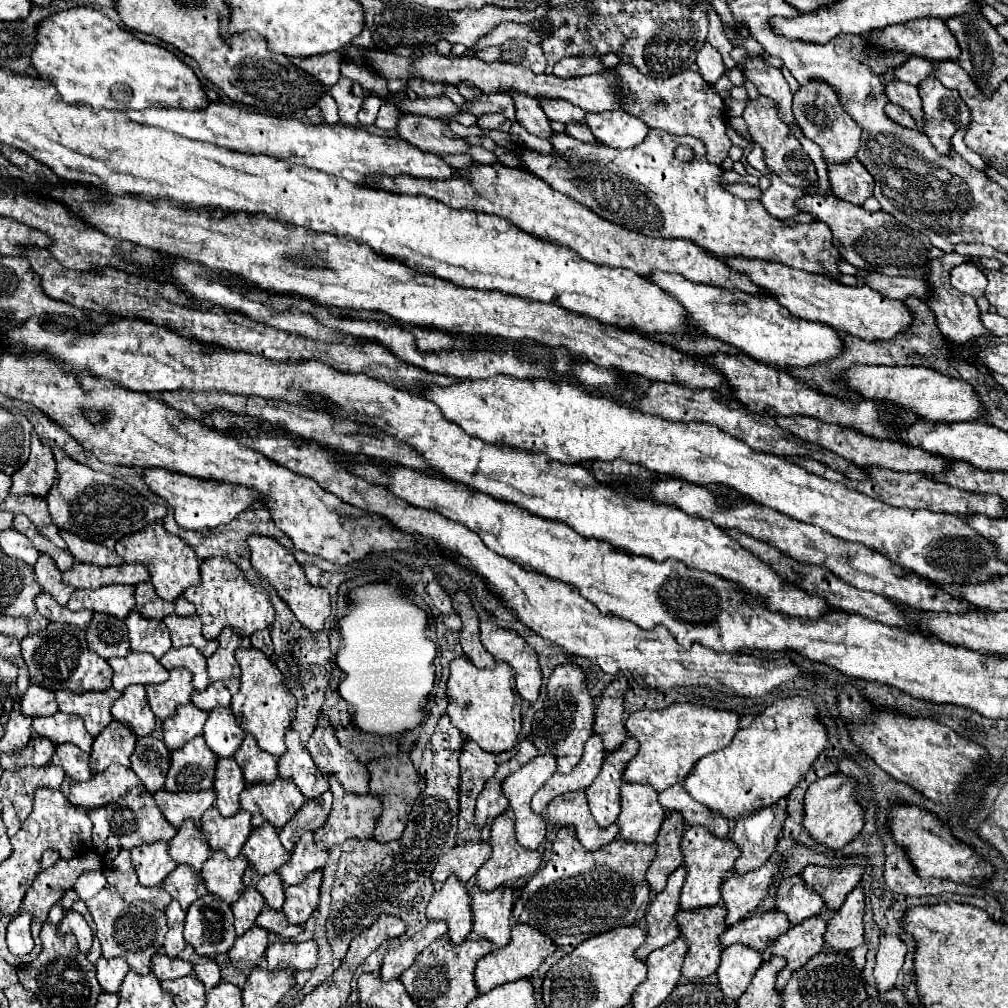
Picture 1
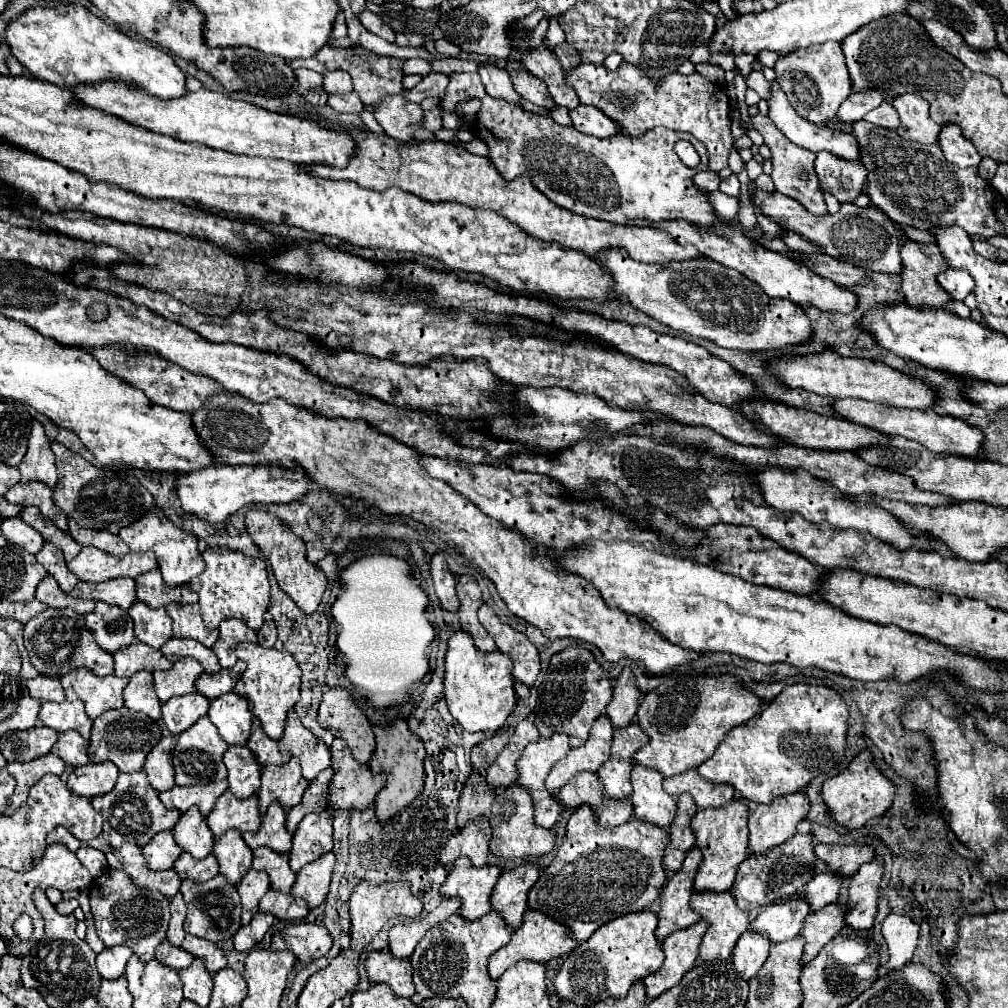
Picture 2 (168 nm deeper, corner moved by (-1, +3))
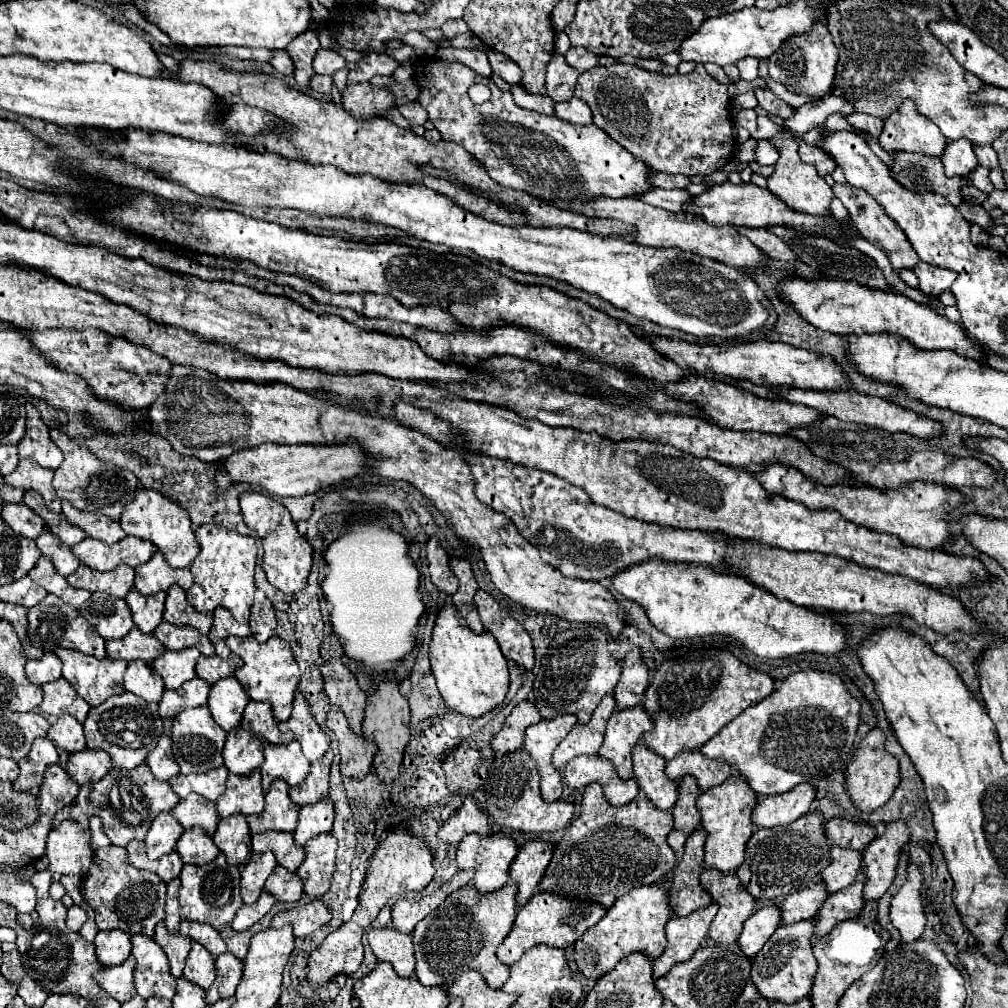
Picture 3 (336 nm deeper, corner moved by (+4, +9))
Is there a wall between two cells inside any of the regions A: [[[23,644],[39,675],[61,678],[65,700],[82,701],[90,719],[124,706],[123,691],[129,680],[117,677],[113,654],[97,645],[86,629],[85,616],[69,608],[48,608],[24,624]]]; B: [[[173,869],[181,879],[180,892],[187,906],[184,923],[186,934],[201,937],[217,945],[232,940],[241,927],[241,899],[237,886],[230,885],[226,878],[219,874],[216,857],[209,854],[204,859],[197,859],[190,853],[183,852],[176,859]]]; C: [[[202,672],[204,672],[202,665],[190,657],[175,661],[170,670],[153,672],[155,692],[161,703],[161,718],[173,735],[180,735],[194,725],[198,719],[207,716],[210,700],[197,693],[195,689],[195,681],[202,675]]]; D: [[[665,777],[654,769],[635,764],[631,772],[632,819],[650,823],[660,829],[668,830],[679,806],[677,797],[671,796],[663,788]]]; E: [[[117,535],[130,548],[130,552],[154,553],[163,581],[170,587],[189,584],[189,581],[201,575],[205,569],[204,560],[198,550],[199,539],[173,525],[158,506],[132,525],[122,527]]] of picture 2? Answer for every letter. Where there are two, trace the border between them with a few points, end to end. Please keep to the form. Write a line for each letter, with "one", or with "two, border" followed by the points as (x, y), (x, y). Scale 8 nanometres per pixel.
A: two, border (114, 674), (98, 676), (87, 668), (81, 667), (68, 672), (61, 678)
B: two, border (218, 874), (204, 882), (193, 882), (188, 879), (181, 881)
C: two, border (196, 692), (176, 695), (161, 704)
D: one
E: one

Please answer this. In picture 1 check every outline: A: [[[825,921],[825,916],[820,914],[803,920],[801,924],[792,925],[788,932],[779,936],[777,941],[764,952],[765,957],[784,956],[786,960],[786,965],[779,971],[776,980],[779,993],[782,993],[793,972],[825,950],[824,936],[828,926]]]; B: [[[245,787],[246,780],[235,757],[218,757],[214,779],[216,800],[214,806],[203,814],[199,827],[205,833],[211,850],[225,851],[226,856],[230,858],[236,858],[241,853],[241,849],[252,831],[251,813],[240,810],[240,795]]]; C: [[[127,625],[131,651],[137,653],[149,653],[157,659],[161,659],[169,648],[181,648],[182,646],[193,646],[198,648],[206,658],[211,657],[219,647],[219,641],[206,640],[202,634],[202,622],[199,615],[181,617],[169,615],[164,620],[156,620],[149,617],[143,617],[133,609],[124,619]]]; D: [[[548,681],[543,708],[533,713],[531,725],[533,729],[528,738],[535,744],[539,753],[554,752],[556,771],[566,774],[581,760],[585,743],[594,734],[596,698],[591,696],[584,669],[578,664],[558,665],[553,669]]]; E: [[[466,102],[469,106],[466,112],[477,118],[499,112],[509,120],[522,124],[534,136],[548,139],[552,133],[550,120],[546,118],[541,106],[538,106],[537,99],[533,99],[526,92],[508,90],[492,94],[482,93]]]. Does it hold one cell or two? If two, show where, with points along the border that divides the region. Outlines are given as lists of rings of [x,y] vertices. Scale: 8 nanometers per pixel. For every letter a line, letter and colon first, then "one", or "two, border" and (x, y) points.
A: one
B: two, border (214, 804), (225, 817), (240, 811)
C: two, border (162, 620), (169, 630), (172, 647)
D: one
E: two, border (506, 92), (512, 100), (515, 119)

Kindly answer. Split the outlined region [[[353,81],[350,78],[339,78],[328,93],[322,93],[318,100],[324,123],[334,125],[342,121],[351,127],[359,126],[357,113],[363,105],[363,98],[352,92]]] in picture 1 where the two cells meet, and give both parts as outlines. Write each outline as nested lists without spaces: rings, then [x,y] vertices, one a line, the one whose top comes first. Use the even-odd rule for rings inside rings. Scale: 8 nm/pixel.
[[[339,78],[332,88],[328,89],[328,94],[334,98],[340,121],[351,127],[359,126],[357,113],[363,105],[363,98],[356,96],[352,92],[353,81],[350,78]]]
[[[322,93],[322,96],[319,98],[316,106],[321,109],[324,123],[334,125],[340,122],[337,106],[331,94]]]

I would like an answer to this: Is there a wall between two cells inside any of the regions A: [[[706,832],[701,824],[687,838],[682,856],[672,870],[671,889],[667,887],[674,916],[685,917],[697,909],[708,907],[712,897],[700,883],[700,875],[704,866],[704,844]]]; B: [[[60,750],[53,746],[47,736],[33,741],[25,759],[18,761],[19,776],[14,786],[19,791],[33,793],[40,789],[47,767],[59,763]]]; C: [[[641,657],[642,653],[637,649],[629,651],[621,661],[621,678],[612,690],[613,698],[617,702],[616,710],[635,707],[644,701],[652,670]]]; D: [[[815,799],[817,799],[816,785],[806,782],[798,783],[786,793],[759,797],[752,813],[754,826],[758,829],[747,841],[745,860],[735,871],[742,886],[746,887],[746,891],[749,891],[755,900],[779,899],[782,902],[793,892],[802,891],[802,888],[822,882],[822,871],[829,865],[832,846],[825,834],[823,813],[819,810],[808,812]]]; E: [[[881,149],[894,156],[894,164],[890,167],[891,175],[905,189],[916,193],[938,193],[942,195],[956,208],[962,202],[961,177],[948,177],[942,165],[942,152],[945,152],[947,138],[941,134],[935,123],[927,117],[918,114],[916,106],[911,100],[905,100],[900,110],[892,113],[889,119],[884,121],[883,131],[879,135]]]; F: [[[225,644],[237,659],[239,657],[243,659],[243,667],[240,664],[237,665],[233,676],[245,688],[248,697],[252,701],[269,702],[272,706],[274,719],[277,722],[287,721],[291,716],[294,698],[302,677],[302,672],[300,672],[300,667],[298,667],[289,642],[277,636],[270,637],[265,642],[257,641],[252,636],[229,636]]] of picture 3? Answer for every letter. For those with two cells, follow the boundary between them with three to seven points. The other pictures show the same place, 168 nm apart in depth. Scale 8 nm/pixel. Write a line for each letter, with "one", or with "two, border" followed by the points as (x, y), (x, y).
A: one
B: one
C: one
D: two, border (808, 812), (785, 824), (758, 828)
E: two, border (891, 153), (908, 151), (939, 158)
F: one

